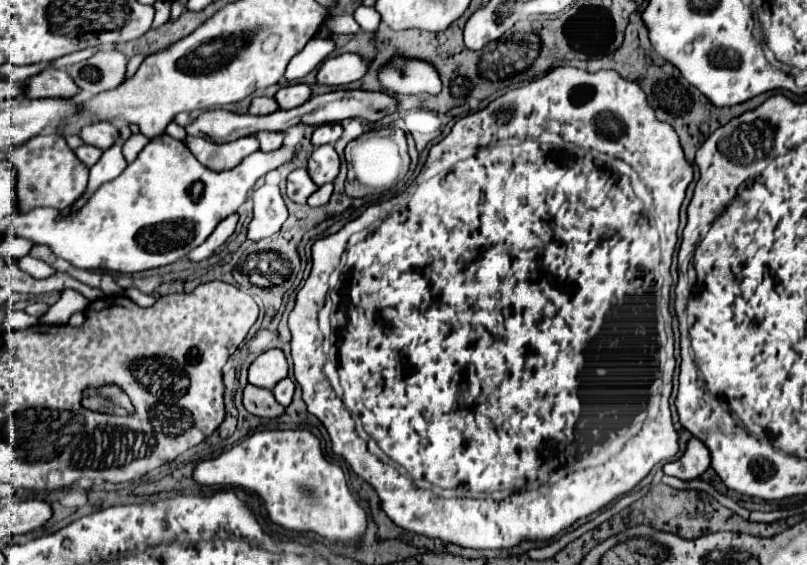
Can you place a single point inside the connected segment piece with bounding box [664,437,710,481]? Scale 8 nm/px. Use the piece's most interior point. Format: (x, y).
(696, 460)

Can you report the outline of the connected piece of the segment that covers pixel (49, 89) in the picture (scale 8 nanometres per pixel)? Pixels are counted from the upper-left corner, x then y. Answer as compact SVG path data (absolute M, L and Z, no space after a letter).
M44 69L42 73L28 79L24 87L24 97L74 97L80 89L70 81L66 71Z

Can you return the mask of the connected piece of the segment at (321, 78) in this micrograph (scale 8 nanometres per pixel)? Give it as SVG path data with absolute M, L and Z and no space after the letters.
M342 53L338 57L328 57L316 75L318 85L330 85L330 87L338 87L338 85L348 85L352 81L358 81L366 75L366 67L368 63L356 55L356 53Z

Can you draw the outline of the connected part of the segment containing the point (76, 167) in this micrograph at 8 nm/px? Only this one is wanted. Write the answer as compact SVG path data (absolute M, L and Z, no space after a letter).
M58 133L38 135L14 149L8 149L10 161L18 169L18 207L20 211L30 211L36 207L68 209L86 189L88 167L78 161L74 151L66 145L64 137Z

